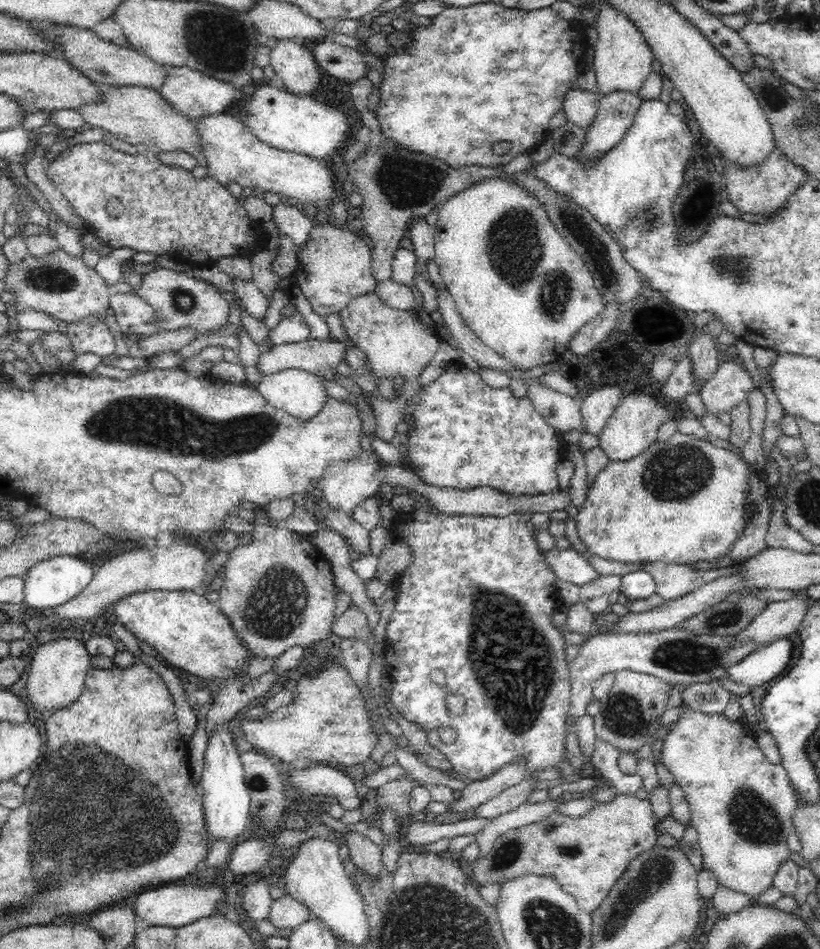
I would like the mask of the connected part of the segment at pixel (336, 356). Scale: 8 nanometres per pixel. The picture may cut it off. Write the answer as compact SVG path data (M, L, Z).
M333 337L328 342L316 342L310 338L306 342L280 344L263 350L255 368L260 378L288 369L300 369L334 379L336 370L344 368L344 356L343 344L333 340Z

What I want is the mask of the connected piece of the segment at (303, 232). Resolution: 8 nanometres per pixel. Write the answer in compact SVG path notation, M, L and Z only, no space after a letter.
M282 202L276 207L272 207L272 218L275 220L280 234L291 238L297 250L304 250L308 244L313 226L313 219L308 212L299 206L292 207Z

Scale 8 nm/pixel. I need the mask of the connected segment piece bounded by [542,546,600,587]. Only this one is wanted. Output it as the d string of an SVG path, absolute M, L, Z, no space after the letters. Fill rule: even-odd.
M554 546L542 552L542 559L548 571L552 571L552 575L560 582L570 582L574 586L581 587L587 582L600 578L586 558L571 548L562 550Z

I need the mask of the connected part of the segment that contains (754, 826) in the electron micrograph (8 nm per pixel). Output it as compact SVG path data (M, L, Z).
M692 710L690 713L682 715L680 720L676 720L674 724L665 729L665 732L661 735L662 748L660 761L664 763L664 766L670 770L675 778L675 784L682 787L684 794L689 802L691 817L690 822L696 829L698 835L698 846L701 852L701 863L703 870L709 870L716 879L716 882L722 886L722 888L728 888L732 892L738 892L738 894L744 894L748 896L749 905L757 904L758 899L766 890L770 890L773 886L774 876L778 874L782 864L788 862L790 858L790 847L788 847L788 835L793 832L793 826L791 823L792 815L794 814L797 798L795 796L795 790L790 782L787 770L781 765L772 764L766 760L763 752L758 750L754 732L743 730L741 723L731 723L727 721L724 715L706 715L701 711Z

